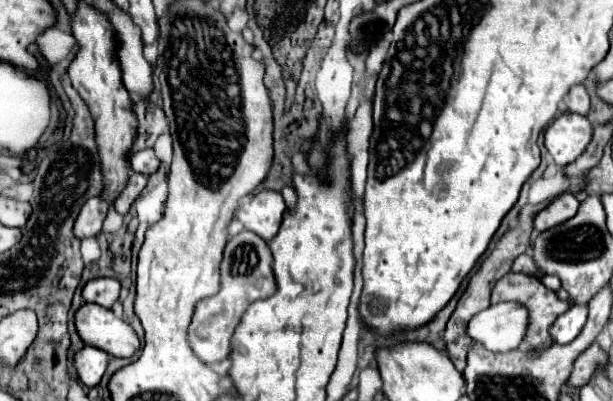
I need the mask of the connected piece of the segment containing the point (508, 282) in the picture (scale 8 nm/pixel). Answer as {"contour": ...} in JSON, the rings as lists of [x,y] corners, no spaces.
{"contour":[[[508,273],[494,285],[494,289],[492,289],[492,303],[500,303],[500,301],[518,301],[520,305],[528,307],[528,311],[530,311],[530,325],[528,325],[528,333],[526,333],[524,341],[532,349],[538,349],[538,347],[544,347],[546,343],[550,343],[548,329],[550,329],[552,321],[570,307],[570,303],[560,301],[554,291],[546,289],[538,277],[530,277],[530,275],[522,275],[522,273]]]}

